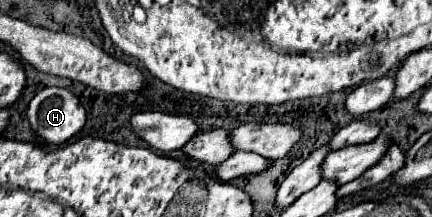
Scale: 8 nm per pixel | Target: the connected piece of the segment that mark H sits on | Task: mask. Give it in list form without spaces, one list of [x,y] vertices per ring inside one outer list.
[[[46,87],[36,93],[26,115],[34,133],[48,145],[66,143],[86,123],[86,111],[80,101],[60,87]]]

